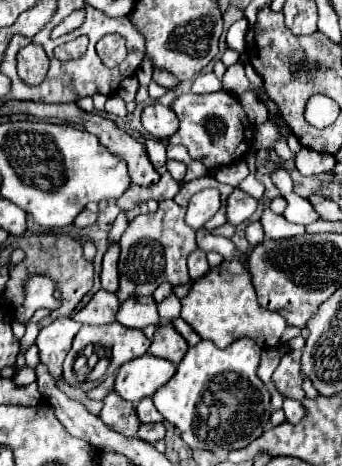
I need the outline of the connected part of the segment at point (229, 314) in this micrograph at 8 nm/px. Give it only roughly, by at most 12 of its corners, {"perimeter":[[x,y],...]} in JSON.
{"perimeter":[[237,261],[211,269],[181,299],[201,339],[243,335],[279,347],[303,333],[257,303]]}

